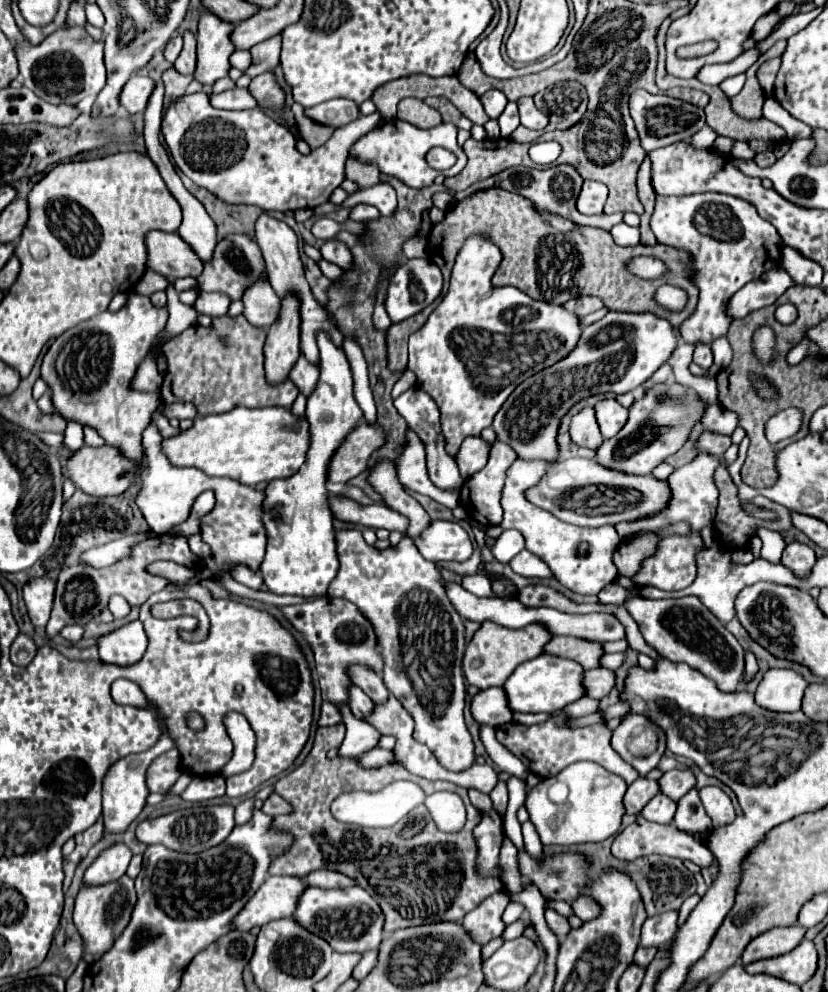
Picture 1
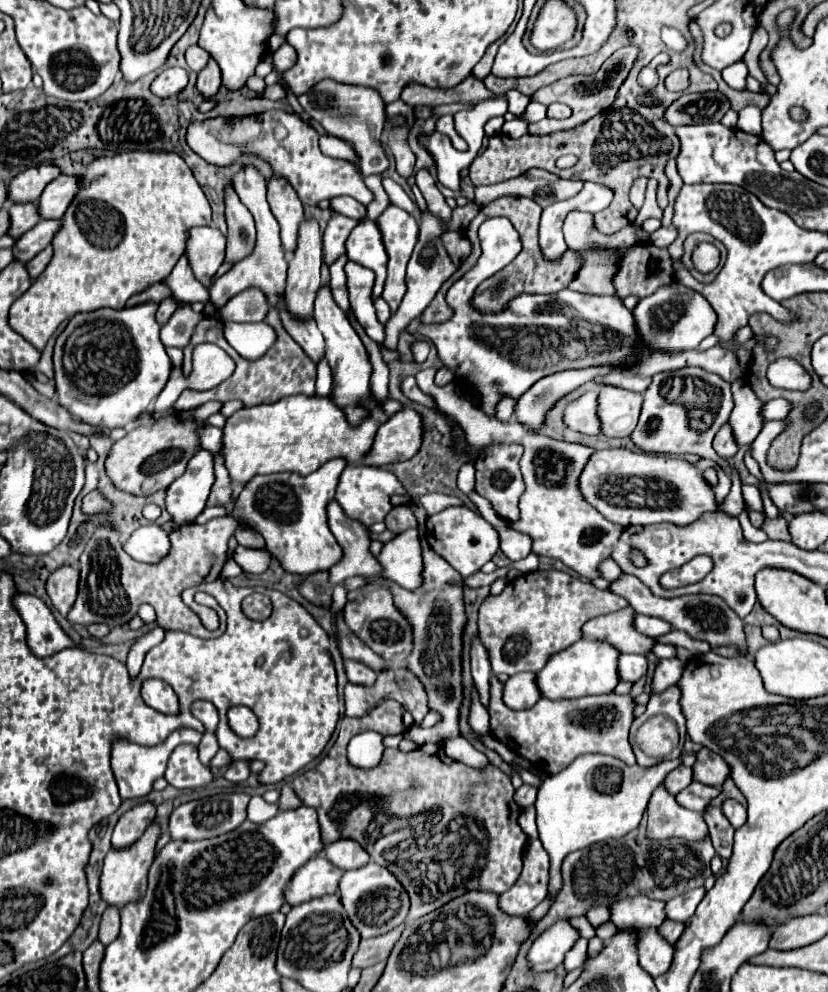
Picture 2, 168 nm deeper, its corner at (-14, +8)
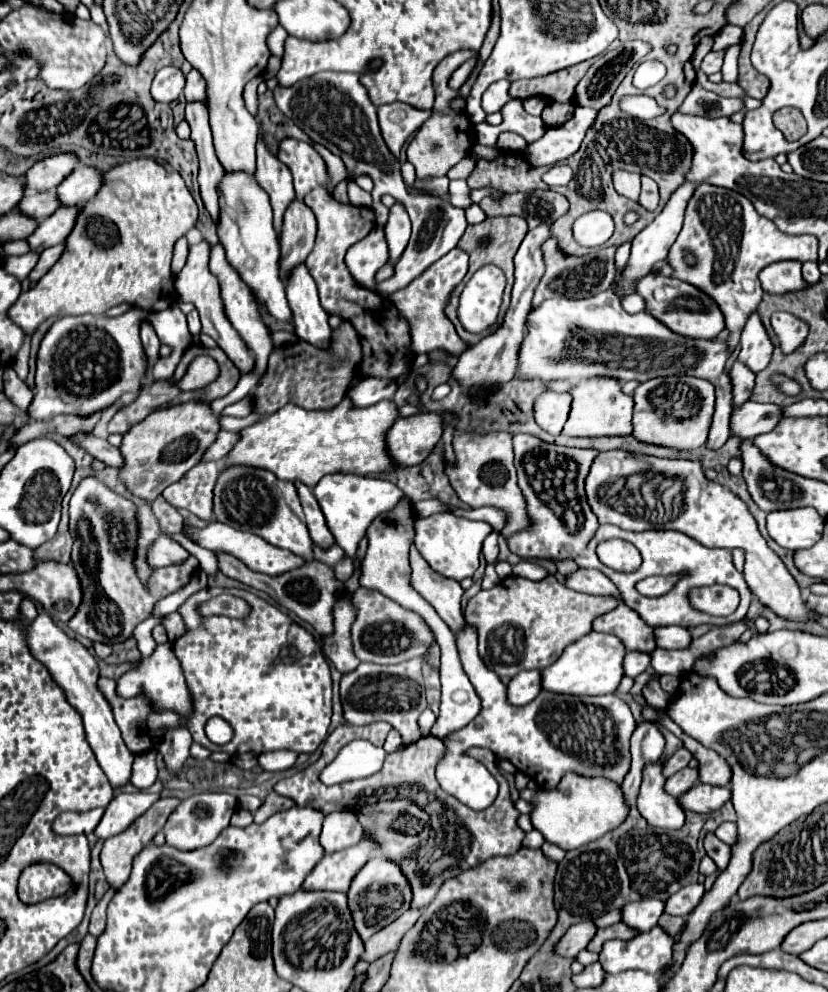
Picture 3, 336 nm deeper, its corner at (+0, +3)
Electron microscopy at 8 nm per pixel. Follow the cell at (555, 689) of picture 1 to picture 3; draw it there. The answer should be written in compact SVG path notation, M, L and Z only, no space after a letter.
M591 631L581 641L575 641L565 653L549 667L543 669L543 689L567 695L607 695L615 693L623 679L625 645L607 633Z

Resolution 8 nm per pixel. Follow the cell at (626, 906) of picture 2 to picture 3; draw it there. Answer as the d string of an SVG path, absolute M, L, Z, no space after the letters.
M643 899L623 907L623 921L641 931L649 931L653 925L657 925L663 911L665 911L665 901Z

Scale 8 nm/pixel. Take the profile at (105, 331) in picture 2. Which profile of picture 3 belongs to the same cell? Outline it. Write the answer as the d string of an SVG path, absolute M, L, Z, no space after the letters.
M131 309L121 317L105 315L79 315L79 317L61 317L45 333L39 355L37 355L37 373L35 373L35 397L29 405L29 417L35 421L47 421L55 415L65 413L95 413L97 409L111 407L129 391L141 389L141 377L145 373L145 355L139 337L141 321L147 313L141 309Z

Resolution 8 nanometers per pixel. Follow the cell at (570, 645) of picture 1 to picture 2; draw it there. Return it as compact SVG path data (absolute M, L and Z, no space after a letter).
M629 606L623 612L597 616L581 628L583 636L591 638L591 640L607 642L613 648L619 648L621 654L643 654L643 656L647 656L647 660L657 664L657 658L649 654L653 640L649 636L635 632L635 628L631 626L633 614L635 614L635 610Z

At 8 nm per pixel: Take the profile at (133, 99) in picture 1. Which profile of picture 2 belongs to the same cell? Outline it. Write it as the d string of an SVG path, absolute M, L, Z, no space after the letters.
M183 68L163 70L151 84L151 92L159 98L177 96L187 86L187 72Z

